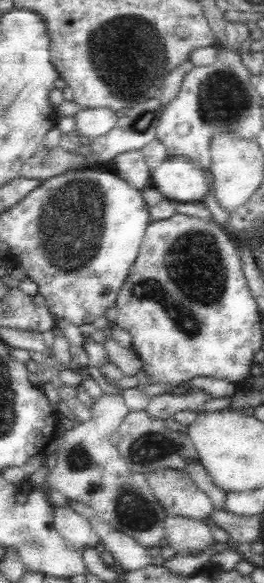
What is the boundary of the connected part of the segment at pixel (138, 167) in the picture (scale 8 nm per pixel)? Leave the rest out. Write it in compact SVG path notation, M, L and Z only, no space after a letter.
M128 151L118 155L110 164L109 169L138 191L152 186L151 167L145 163L145 157L141 151Z

